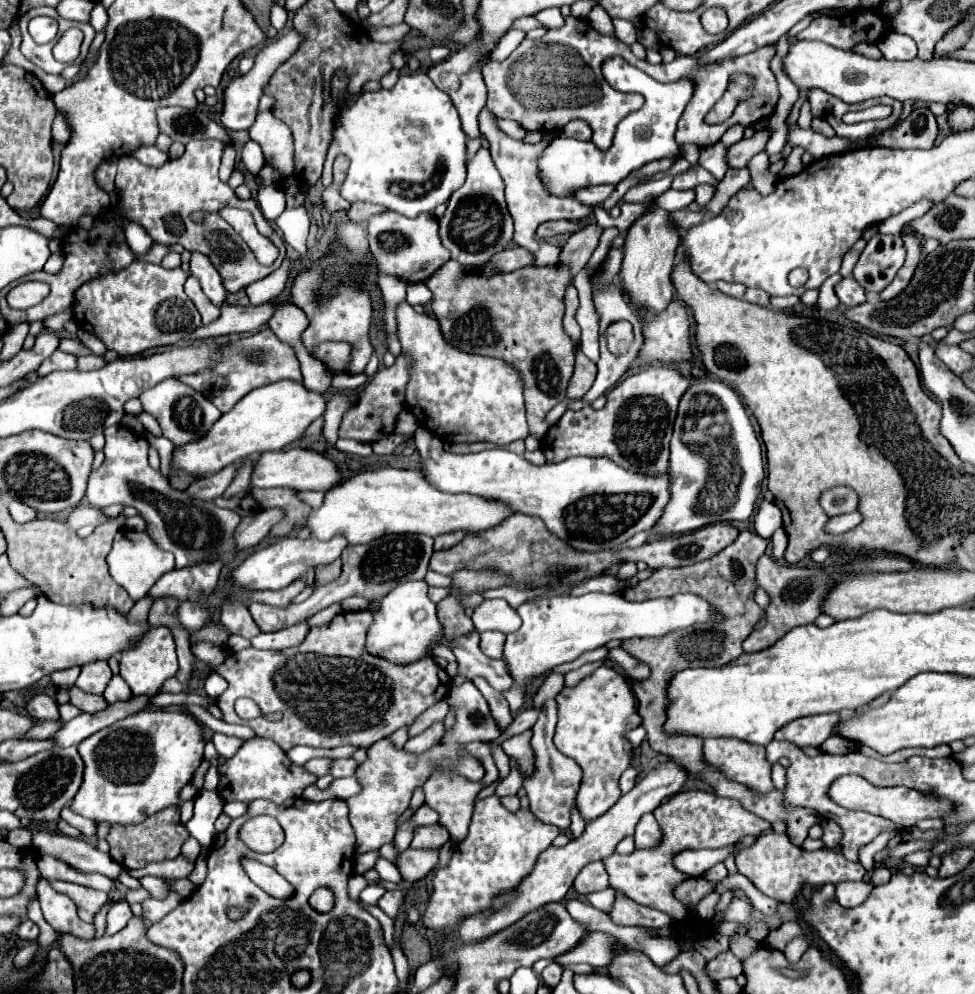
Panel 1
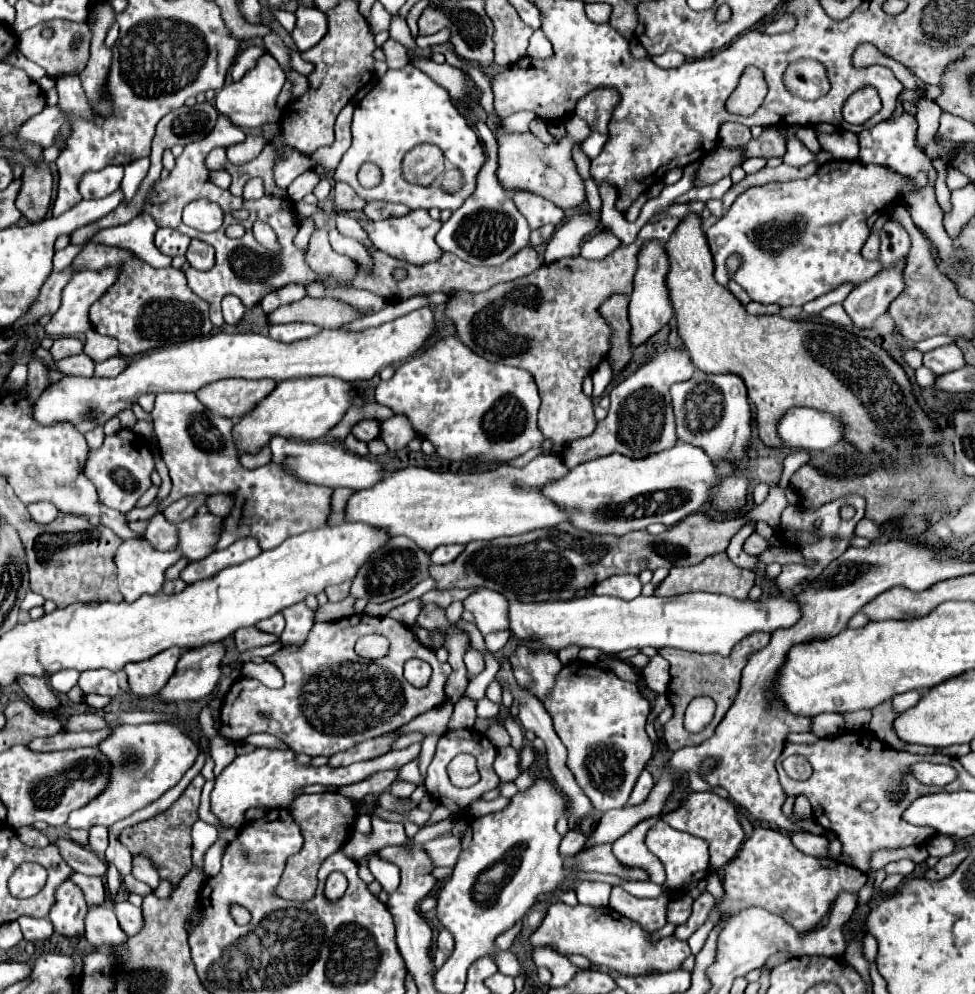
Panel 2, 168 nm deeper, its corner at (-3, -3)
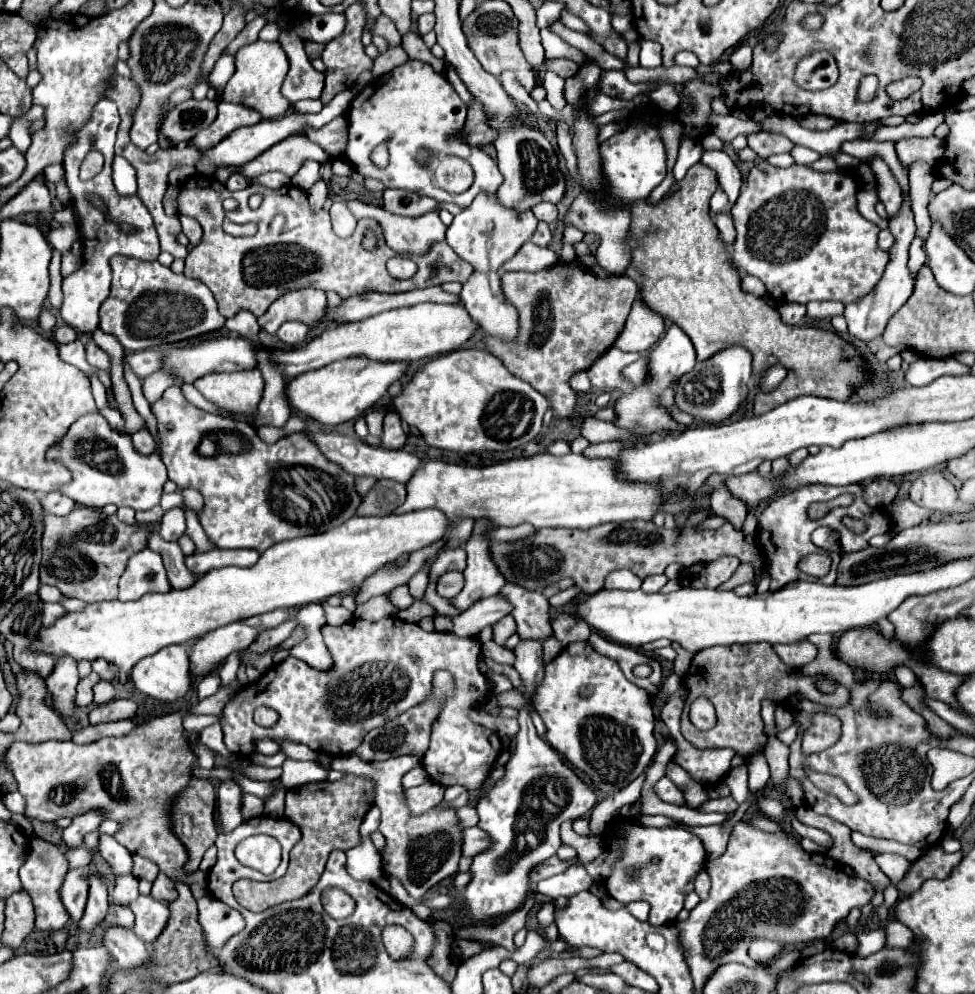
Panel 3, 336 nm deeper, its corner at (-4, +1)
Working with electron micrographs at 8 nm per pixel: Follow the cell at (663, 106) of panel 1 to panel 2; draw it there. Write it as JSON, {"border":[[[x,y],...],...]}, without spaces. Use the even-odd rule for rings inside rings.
{"border":[[[591,132],[591,135],[589,135],[589,139],[585,139],[583,141],[583,151],[587,153],[587,157],[589,159],[595,159],[595,157],[600,154],[602,151],[602,148],[604,144],[606,143],[606,134],[600,134],[597,132]]]}

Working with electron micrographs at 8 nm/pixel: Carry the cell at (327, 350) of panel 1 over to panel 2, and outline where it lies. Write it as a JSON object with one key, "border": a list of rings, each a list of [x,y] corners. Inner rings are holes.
{"border":[[[429,307],[411,311],[409,315],[379,327],[369,327],[363,331],[321,331],[319,335],[293,343],[281,343],[257,333],[215,333],[197,341],[163,347],[141,359],[135,359],[115,379],[65,377],[53,383],[39,397],[33,407],[33,415],[43,425],[71,421],[81,433],[87,433],[97,425],[105,425],[105,421],[115,417],[119,411],[129,409],[145,393],[197,391],[207,383],[227,377],[273,379],[277,383],[311,375],[335,375],[351,383],[359,379],[373,379],[383,367],[397,365],[423,349],[433,333],[435,317]]]}

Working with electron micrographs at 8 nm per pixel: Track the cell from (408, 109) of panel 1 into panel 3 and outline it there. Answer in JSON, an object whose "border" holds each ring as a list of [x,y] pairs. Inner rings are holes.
{"border":[[[406,61],[400,67],[394,67],[390,73],[382,75],[372,83],[370,93],[360,93],[350,103],[350,135],[346,145],[346,161],[358,171],[364,179],[378,179],[388,189],[404,189],[424,197],[432,197],[438,203],[456,203],[468,207],[480,191],[496,193],[502,183],[502,175],[496,167],[496,161],[482,149],[470,147],[462,137],[462,127],[466,123],[466,105],[460,101],[452,83],[432,71],[428,63]],[[388,143],[390,163],[386,173],[376,169],[370,163],[370,153],[376,145]],[[446,153],[448,156],[466,159],[474,169],[474,183],[468,191],[460,195],[450,195],[432,183],[432,168],[422,163],[428,156]]]}

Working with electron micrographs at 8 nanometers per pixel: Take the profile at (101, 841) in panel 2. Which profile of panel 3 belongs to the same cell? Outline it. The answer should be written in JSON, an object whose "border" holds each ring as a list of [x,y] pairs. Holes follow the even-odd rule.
{"border":[[[98,833],[98,853],[110,863],[114,873],[130,873],[132,869],[132,855],[126,847],[118,845],[112,835]]]}

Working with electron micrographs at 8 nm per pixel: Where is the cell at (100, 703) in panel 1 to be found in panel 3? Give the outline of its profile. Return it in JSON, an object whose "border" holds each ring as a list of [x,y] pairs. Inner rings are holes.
{"border":[[[98,681],[94,685],[94,703],[102,705],[102,703],[108,703],[112,699],[114,699],[114,685],[108,681]]]}

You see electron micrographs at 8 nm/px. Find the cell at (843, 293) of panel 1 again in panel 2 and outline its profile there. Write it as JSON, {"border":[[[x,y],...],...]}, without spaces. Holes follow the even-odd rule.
{"border":[[[903,259],[903,263],[883,269],[873,279],[853,287],[853,291],[843,301],[843,307],[855,327],[859,329],[873,327],[875,319],[883,315],[889,309],[889,305],[903,293],[905,263],[907,261]]]}

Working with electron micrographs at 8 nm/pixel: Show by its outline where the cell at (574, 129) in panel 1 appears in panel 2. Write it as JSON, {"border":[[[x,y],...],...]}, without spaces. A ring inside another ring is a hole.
{"border":[[[599,87],[599,91],[591,91],[591,95],[579,99],[575,115],[583,117],[593,131],[607,133],[611,111],[617,105],[619,105],[619,91],[611,87]]]}

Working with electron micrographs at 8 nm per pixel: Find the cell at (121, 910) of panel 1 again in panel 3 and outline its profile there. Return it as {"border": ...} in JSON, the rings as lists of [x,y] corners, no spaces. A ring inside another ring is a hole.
{"border":[[[140,895],[130,903],[130,909],[136,915],[134,921],[136,937],[142,939],[144,943],[152,943],[168,921],[168,907],[152,897]]]}

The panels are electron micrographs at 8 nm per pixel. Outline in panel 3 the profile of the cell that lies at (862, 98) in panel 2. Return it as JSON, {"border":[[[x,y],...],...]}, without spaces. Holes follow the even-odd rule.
{"border":[[[866,75],[860,79],[860,85],[858,85],[858,101],[860,103],[868,103],[876,97],[876,91],[878,91],[878,79],[874,75]]]}

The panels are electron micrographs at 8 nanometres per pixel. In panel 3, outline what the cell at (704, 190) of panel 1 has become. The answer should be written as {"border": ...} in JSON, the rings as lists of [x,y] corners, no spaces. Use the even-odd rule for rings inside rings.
{"border":[[[724,211],[716,213],[716,227],[718,227],[724,243],[732,243],[732,239],[734,239],[734,227],[732,227],[732,217],[728,213],[724,213]]]}

